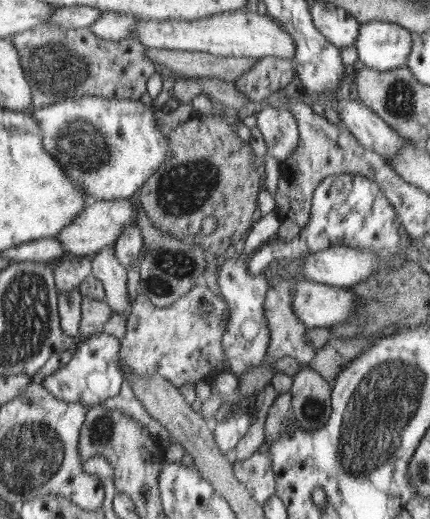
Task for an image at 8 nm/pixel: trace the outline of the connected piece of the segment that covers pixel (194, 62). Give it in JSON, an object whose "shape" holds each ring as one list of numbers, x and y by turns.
{"shape":[[145,47,155,67,168,74,191,78,217,78,232,83,247,73,258,58,218,56,199,50]]}

